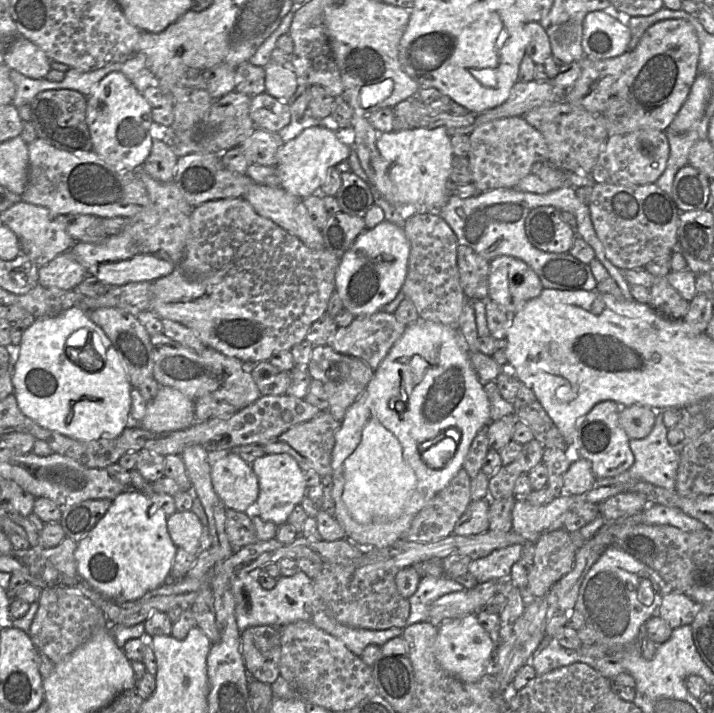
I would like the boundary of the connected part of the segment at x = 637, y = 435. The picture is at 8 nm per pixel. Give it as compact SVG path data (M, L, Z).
M639 405L621 407L620 425L630 439L644 439L653 429L657 410Z

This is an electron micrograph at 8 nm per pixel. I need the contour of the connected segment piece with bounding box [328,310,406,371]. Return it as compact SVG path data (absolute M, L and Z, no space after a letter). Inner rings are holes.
M379 310L371 315L355 317L346 327L338 327L328 345L338 353L364 360L375 371L405 329L406 325L400 323L393 313Z

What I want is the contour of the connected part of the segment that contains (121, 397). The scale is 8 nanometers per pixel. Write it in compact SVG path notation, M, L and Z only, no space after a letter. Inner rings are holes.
M80 306L71 307L68 310L62 313L59 313L57 315L35 319L33 323L27 328L27 330L23 334L22 341L19 344L18 360L13 365L13 386L14 386L14 395L18 402L18 406L20 410L23 412L23 414L31 418L33 421L35 421L42 427L46 427L52 431L56 431L62 435L74 438L76 440L90 442L90 441L95 441L95 440L99 440L102 438L117 437L124 431L129 421L129 413L131 410L131 390L133 387L128 380L127 374L120 360L119 354L117 353L115 348L112 346L110 340L108 339L104 331L90 319L88 312ZM80 329L88 330L89 336L88 336L87 342L90 337L93 339L93 335L91 333L96 333L99 336L102 344L104 345L106 349L105 360L103 360L103 366L100 370L97 370L94 372L86 371L79 364L73 361L73 355L72 355L73 349L71 349L71 347L76 347L76 346L71 345L69 348L66 342L71 334L73 334L74 332Z

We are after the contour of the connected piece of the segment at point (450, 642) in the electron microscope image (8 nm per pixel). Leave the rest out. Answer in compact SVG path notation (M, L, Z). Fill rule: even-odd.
M476 613L447 620L438 627L436 660L447 673L464 682L477 682L491 670L496 648L497 644L479 623Z

